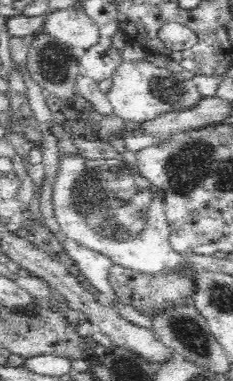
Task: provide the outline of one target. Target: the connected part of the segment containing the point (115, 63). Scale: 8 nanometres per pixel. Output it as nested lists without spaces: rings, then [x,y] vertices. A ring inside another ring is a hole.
[[[102,40],[86,50],[80,65],[83,73],[99,83],[112,77],[121,62],[121,50],[111,46],[108,40]]]

